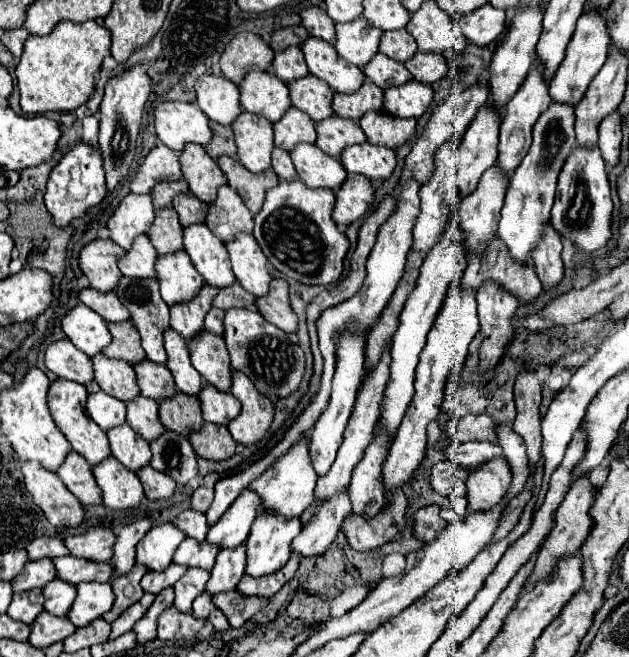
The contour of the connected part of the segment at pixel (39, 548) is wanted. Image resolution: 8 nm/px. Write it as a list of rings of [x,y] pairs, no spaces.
[[[48,536],[32,540],[26,546],[26,552],[28,552],[28,560],[42,560],[42,558],[54,560],[58,556],[68,554],[68,550],[66,550],[66,546],[64,546],[64,542],[60,538],[48,538]]]

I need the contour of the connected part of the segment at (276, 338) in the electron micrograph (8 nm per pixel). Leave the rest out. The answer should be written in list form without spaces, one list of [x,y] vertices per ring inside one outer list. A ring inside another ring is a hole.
[[[232,308],[226,312],[224,318],[224,340],[230,352],[230,366],[246,374],[258,392],[272,398],[288,398],[292,396],[300,382],[304,380],[306,372],[306,358],[298,344],[296,334],[286,334],[280,328],[266,322],[258,312],[246,308]]]

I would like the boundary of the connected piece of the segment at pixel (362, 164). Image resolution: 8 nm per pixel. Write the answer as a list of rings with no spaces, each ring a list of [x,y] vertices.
[[[370,142],[348,146],[340,162],[344,164],[348,174],[360,174],[368,180],[384,182],[396,168],[396,152],[384,146],[374,146]]]

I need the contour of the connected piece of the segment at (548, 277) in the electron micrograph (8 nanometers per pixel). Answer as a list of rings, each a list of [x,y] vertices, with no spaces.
[[[548,228],[542,244],[534,250],[534,266],[544,290],[552,290],[564,278],[564,262],[560,258],[562,242],[558,238],[560,236]]]

